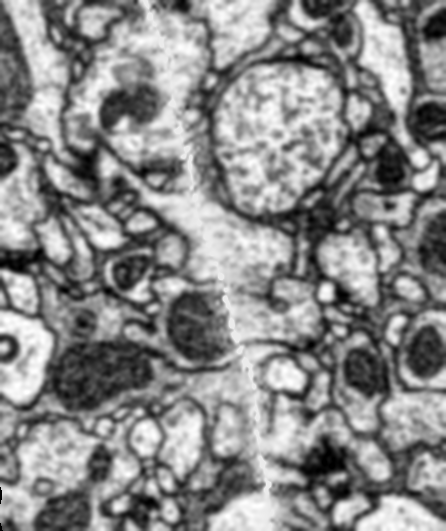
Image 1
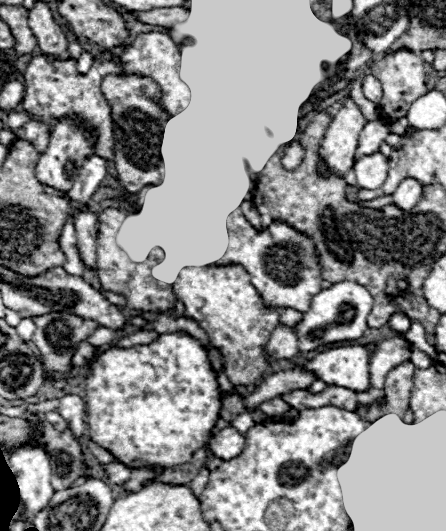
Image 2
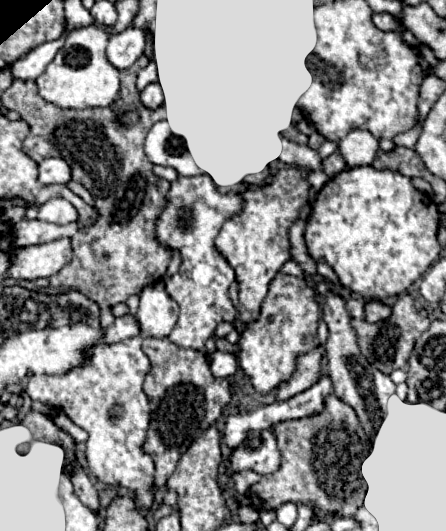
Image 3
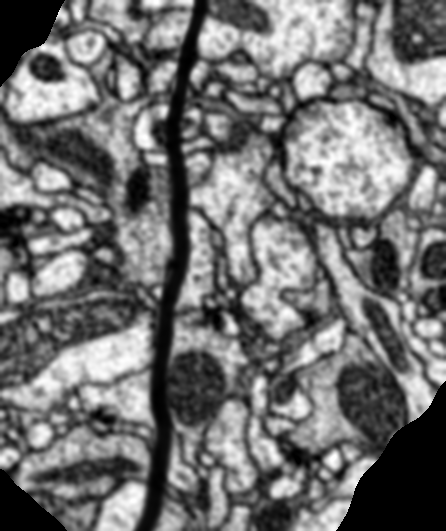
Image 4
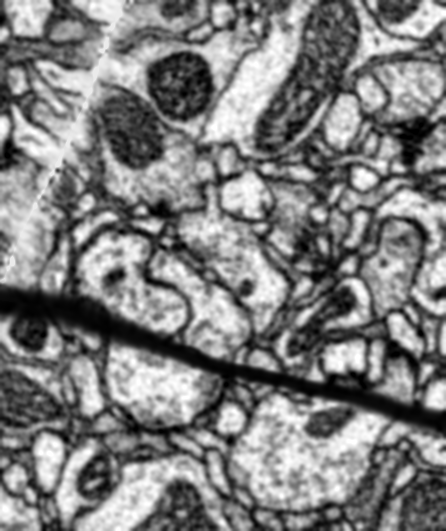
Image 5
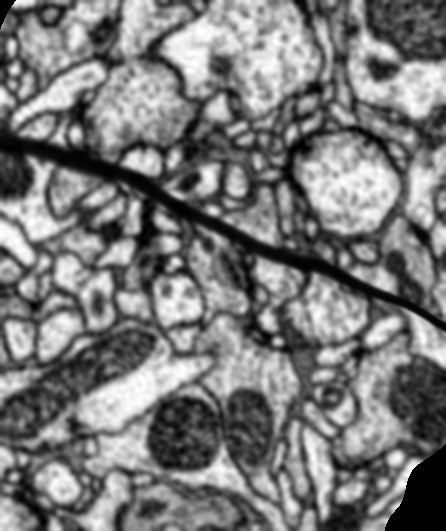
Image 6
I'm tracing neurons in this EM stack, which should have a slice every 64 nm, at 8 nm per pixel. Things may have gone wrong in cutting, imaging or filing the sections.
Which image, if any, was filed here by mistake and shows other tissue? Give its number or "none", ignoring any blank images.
none

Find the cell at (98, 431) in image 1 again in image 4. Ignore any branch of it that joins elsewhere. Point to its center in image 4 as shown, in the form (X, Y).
(50, 177)

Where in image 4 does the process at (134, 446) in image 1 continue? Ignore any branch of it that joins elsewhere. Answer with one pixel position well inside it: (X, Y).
(67, 219)

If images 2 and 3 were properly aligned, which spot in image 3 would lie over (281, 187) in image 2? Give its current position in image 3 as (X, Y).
(126, 273)

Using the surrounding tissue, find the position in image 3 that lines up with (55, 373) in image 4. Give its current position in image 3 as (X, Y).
(11, 357)

